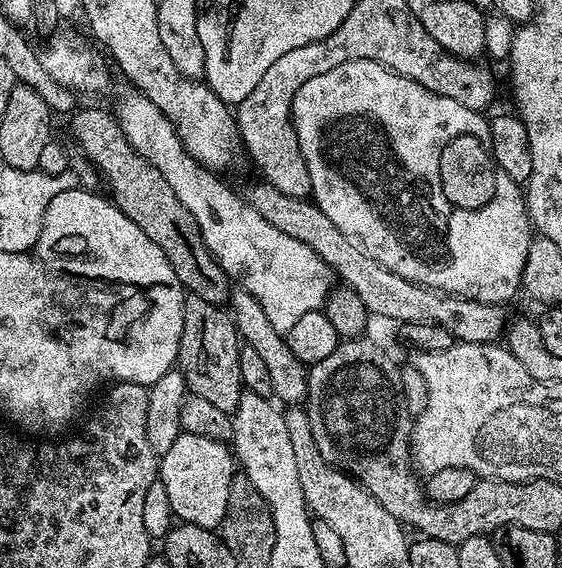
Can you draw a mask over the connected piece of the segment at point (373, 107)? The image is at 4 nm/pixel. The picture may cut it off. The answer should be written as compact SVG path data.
M347 61L338 67L330 67L330 71L318 75L314 79L306 79L306 83L302 83L302 87L298 87L292 100L292 126L298 137L298 147L306 159L306 171L310 171L311 200L316 202L322 215L326 215L326 219L330 219L330 223L334 223L334 227L338 227L338 231L342 231L342 235L346 235L361 249L365 249L371 257L378 259L378 263L382 263L382 267L394 271L394 275L402 275L402 279L410 279L419 285L437 289L440 293L452 293L456 297L481 301L484 305L499 305L508 303L516 292L521 292L527 249L534 238L532 223L528 220L525 194L517 181L510 179L510 175L506 175L506 171L502 171L502 167L494 165L492 175L498 183L498 197L493 202L489 202L488 209L480 209L480 213L463 213L460 207L448 205L448 201L444 201L445 190L440 189L440 173L436 173L436 166L441 165L440 157L444 145L448 145L448 141L453 142L459 136L478 139L481 146L491 150L490 121L487 116L485 118L484 116L483 112L470 107L462 107L462 103L458 103L446 95L426 91L426 87L414 83L414 79L406 79L406 75L398 75L391 67L380 65L376 61Z

